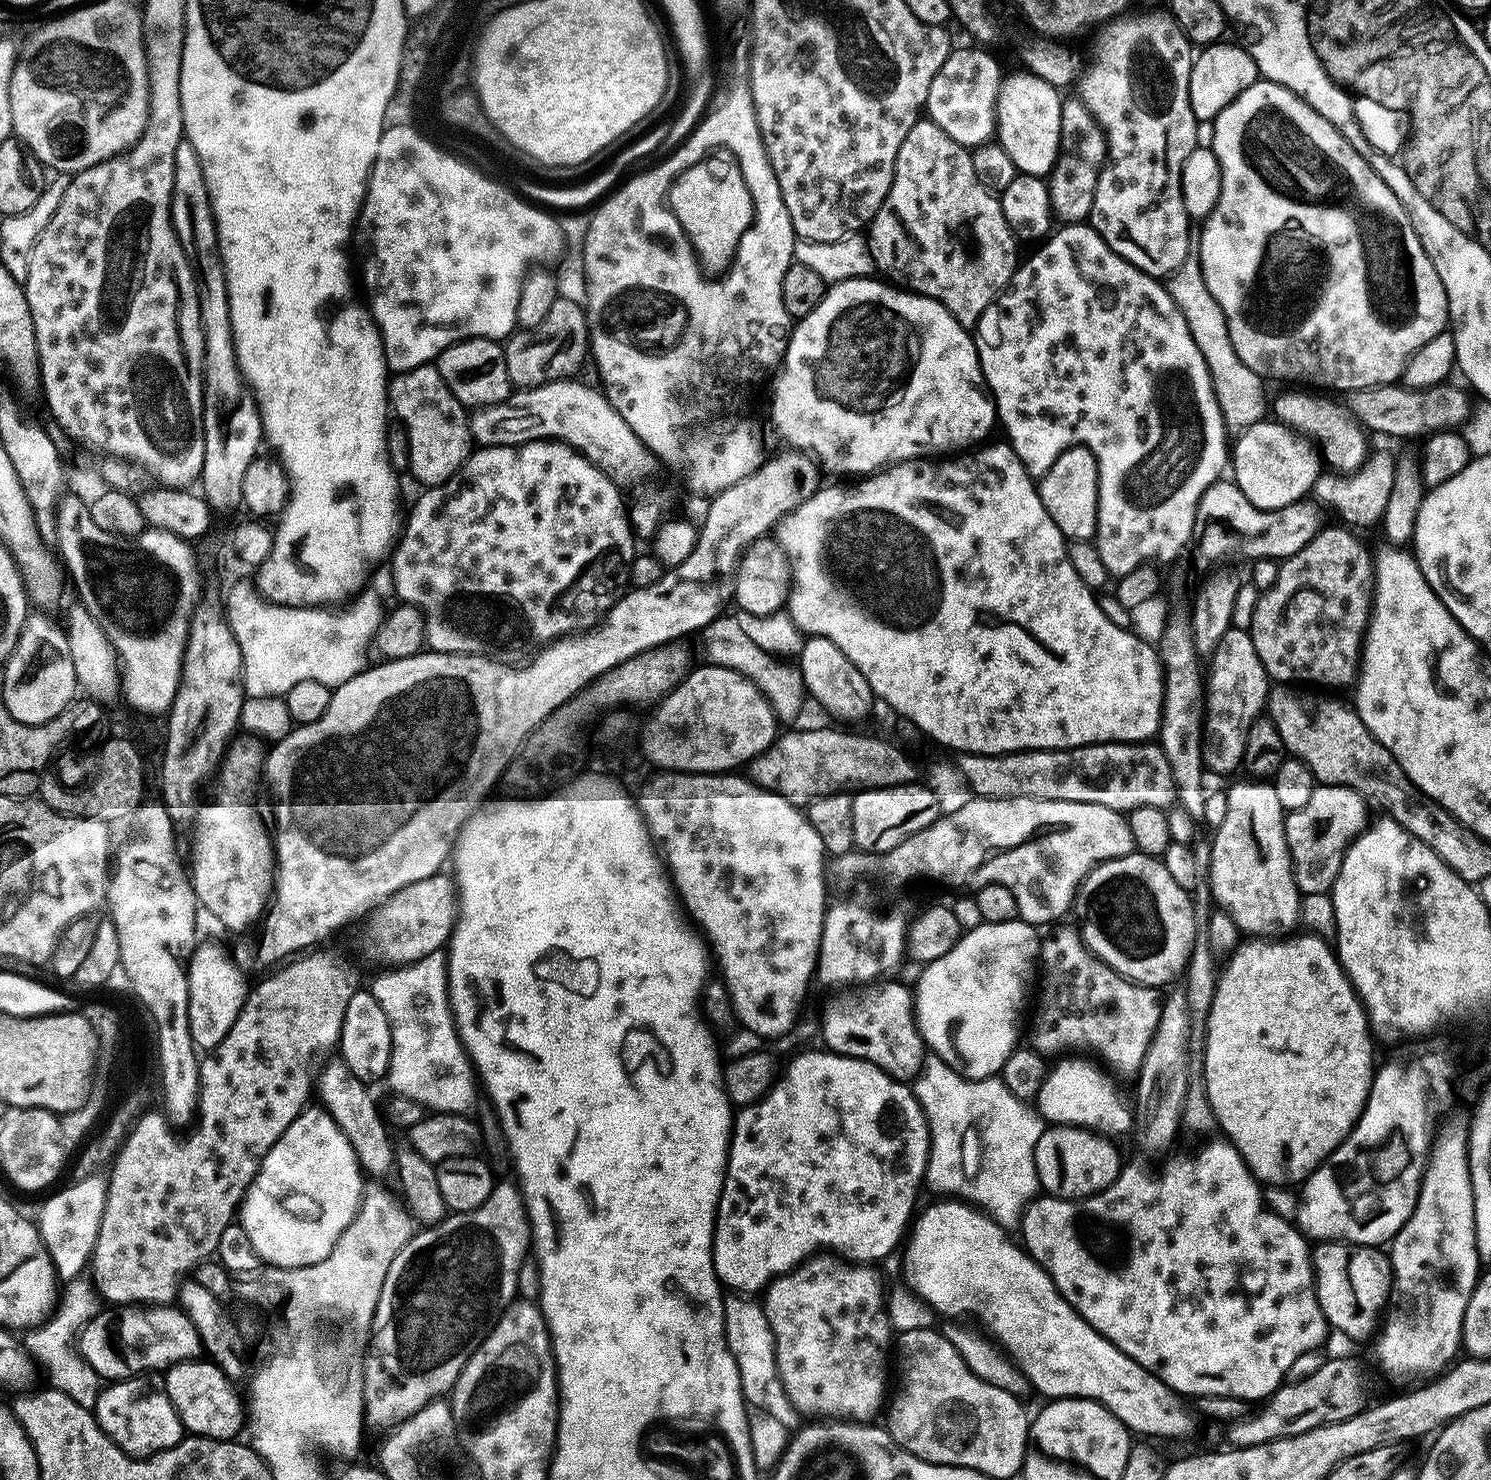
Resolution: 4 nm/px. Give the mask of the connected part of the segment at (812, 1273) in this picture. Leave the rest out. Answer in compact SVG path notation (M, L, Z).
M818 1254L809 1258L793 1268L785 1276L778 1276L768 1285L762 1296L762 1307L766 1318L770 1322L770 1328L776 1339L776 1365L780 1374L780 1381L784 1384L786 1394L790 1402L801 1414L807 1412L820 1412L824 1418L849 1418L857 1422L868 1422L873 1419L872 1415L876 1411L883 1409L886 1404L886 1392L884 1396L884 1387L888 1384L888 1364L890 1368L890 1345L894 1340L894 1329L888 1323L888 1309L886 1307L886 1288L880 1285L878 1277L872 1273L873 1269L868 1266L853 1266L840 1258L833 1258L828 1254Z

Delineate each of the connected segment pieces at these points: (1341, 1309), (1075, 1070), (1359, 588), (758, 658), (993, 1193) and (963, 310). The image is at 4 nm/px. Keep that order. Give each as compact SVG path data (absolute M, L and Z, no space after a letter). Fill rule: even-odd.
M1339 1240L1317 1243L1310 1252L1316 1297L1324 1319L1335 1331L1337 1328L1342 1335L1349 1336L1352 1340L1364 1340L1377 1331L1382 1313L1389 1303L1388 1295L1391 1297L1394 1292L1392 1261L1380 1252L1383 1251L1376 1246L1353 1247Z
M1072 1054L1057 1059L1049 1067L1048 1077L1042 1082L1040 1095L1034 1101L1039 1115L1049 1125L1070 1124L1074 1128L1087 1128L1109 1138L1117 1138L1131 1128L1133 1131L1134 1112L1129 1101L1127 1104L1120 1097L1115 1082L1094 1061L1083 1060L1080 1056L1083 1055Z
M1344 526L1340 527L1342 528L1321 527L1320 531L1316 533L1315 538L1310 542L1306 542L1306 546L1302 546L1302 550L1298 550L1298 554L1287 557L1280 564L1278 578L1274 582L1274 586L1263 589L1256 601L1256 609L1252 615L1252 627L1250 629L1254 650L1258 650L1258 658L1262 662L1268 677L1273 681L1279 682L1281 685L1312 686L1308 684L1317 684L1320 688L1349 687L1351 689L1357 683L1362 671L1362 649L1374 605L1374 556L1371 551L1368 553L1367 546L1355 536L1357 534L1355 531L1349 530Z
M734 614L717 616L710 625L702 630L703 636L707 663L722 665L724 668L734 669L749 677L771 702L779 721L788 722L799 714L804 696L806 697L804 677L801 675L799 667L788 666L786 664L789 663L759 650L754 642L751 642L750 638L743 633L742 626L739 625Z
M935 1054L925 1055L924 1065L914 1081L914 1091L916 1101L928 1119L928 1132L932 1136L932 1148L928 1152L928 1165L924 1171L927 1187L940 1192L936 1194L947 1194L952 1198L967 1197L973 1205L987 1212L1001 1228L1019 1229L1025 1208L1038 1192L1034 1146L1038 1146L1038 1138L1045 1129L1041 1117L1025 1101L1014 1098L1003 1079L968 1080Z
M930 118L917 120L910 134L906 134L894 162L892 185L872 223L867 225L866 239L870 254L882 272L884 268L883 275L893 285L940 301L953 318L969 330L975 329L984 311L995 304L1011 285L1012 275L1018 267L1016 236L1006 222L1006 214L1002 214L999 199L978 182L971 151L954 142L954 138L950 138L950 134ZM900 224L912 240L900 240Z

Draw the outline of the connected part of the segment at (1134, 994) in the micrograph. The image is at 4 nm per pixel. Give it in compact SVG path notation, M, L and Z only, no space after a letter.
M1075 927L1060 928L1049 940L1047 937L1041 943L1038 964L1042 969L1038 976L1040 1001L1036 1004L1036 1017L1032 1020L1031 1047L1045 1058L1056 1058L1069 1050L1094 1048L1120 1071L1135 1073L1144 1060L1160 1021L1162 1000L1157 989L1147 988L1144 984L1136 984L1125 976L1119 976L1086 947Z

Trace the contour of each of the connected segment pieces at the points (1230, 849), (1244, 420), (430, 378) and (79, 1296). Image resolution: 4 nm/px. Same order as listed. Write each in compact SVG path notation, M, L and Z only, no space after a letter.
M1245 778L1241 784L1227 789L1226 819L1214 829L1212 861L1206 864L1206 880L1212 883L1212 896L1223 911L1229 912L1241 933L1252 938L1280 938L1300 924L1302 893L1292 873L1292 859L1284 829L1285 811L1271 782Z
M1188 255L1180 269L1167 277L1166 287L1170 298L1174 298L1182 318L1186 318L1186 326L1194 338L1194 346L1198 346L1198 354L1202 354L1206 362L1212 379L1212 389L1224 419L1224 427L1228 429L1229 433L1239 434L1265 419L1265 381L1257 372L1250 370L1250 366L1246 366L1242 358L1238 358L1234 350L1234 342L1230 342L1226 314L1222 314L1222 306L1218 306L1218 298L1214 298L1214 294L1210 294L1210 286L1206 286L1199 255Z
M435 363L395 373L388 381L388 407L408 433L410 476L425 488L446 483L472 455L474 441L468 429L469 413L454 398Z
M84 1278L67 1281L65 1288L68 1289L62 1292L48 1319L31 1329L25 1335L28 1337L23 1337L22 1343L25 1352L41 1369L48 1368L47 1383L51 1387L74 1398L74 1402L78 1402L78 1406L92 1410L96 1407L96 1399L100 1397L102 1381L98 1373L82 1359L79 1351L74 1347L74 1341L79 1337L80 1329L86 1327L96 1315L98 1294L93 1285Z

